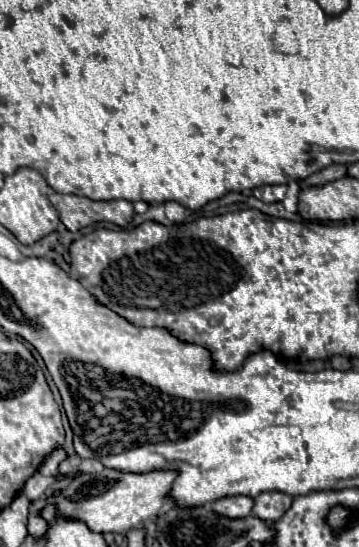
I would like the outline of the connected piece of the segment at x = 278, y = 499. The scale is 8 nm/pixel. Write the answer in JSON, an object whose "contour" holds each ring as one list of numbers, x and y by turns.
{"contour":[[263,492,255,498,255,508,253,514,261,516,263,520,279,520,293,504,293,496,285,494,285,492]]}

